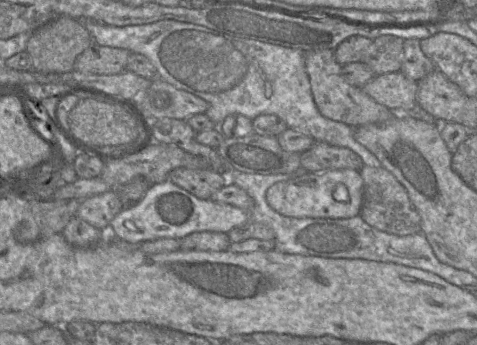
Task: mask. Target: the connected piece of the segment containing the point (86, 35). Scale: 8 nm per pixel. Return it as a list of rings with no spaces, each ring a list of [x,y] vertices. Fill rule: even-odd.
[[[57,16],[33,32],[27,43],[26,51],[32,58],[35,71],[65,73],[74,70],[76,59],[92,44],[91,34],[82,20],[68,16]]]

